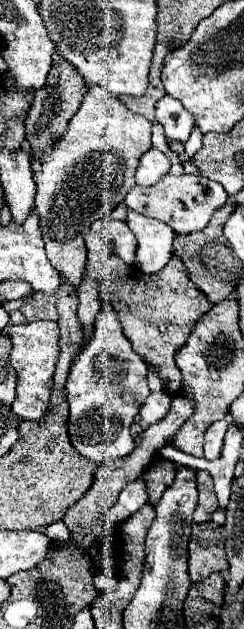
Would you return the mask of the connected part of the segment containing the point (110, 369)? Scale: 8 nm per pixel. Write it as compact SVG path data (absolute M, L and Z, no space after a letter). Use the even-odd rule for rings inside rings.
M102 306L94 322L94 334L74 360L66 382L70 404L68 434L72 446L84 458L96 464L110 464L130 454L134 448L130 426L150 394L146 372L148 364L122 336L122 326L116 318L116 312L110 306Z

